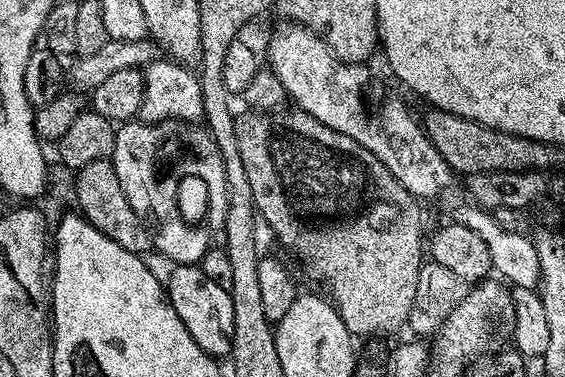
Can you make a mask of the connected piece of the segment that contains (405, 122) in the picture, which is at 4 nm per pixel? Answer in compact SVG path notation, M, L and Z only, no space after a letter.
M278 22L274 28L274 33L270 36L270 45L266 48L266 56L270 59L268 64L269 71L274 73L274 77L284 86L287 97L294 100L293 107L300 112L306 112L312 118L316 118L332 130L340 134L348 134L364 150L368 150L404 186L404 190L411 192L419 201L426 200L443 200L444 203L450 204L449 219L455 224L468 226L468 230L473 230L478 237L488 246L488 254L492 257L492 269L507 285L514 288L532 288L537 289L538 280L540 279L540 258L536 254L533 239L529 235L522 236L521 231L509 232L504 230L496 222L493 211L479 208L473 202L461 204L462 192L458 189L459 177L454 169L444 162L440 150L432 146L428 138L426 129L422 127L419 117L410 113L410 108L394 92L389 92L382 84L374 84L370 88L370 93L366 96L366 83L370 80L370 72L362 64L348 64L341 60L338 55L330 49L322 40L322 37L311 32L309 28L304 28L300 24L293 22Z

